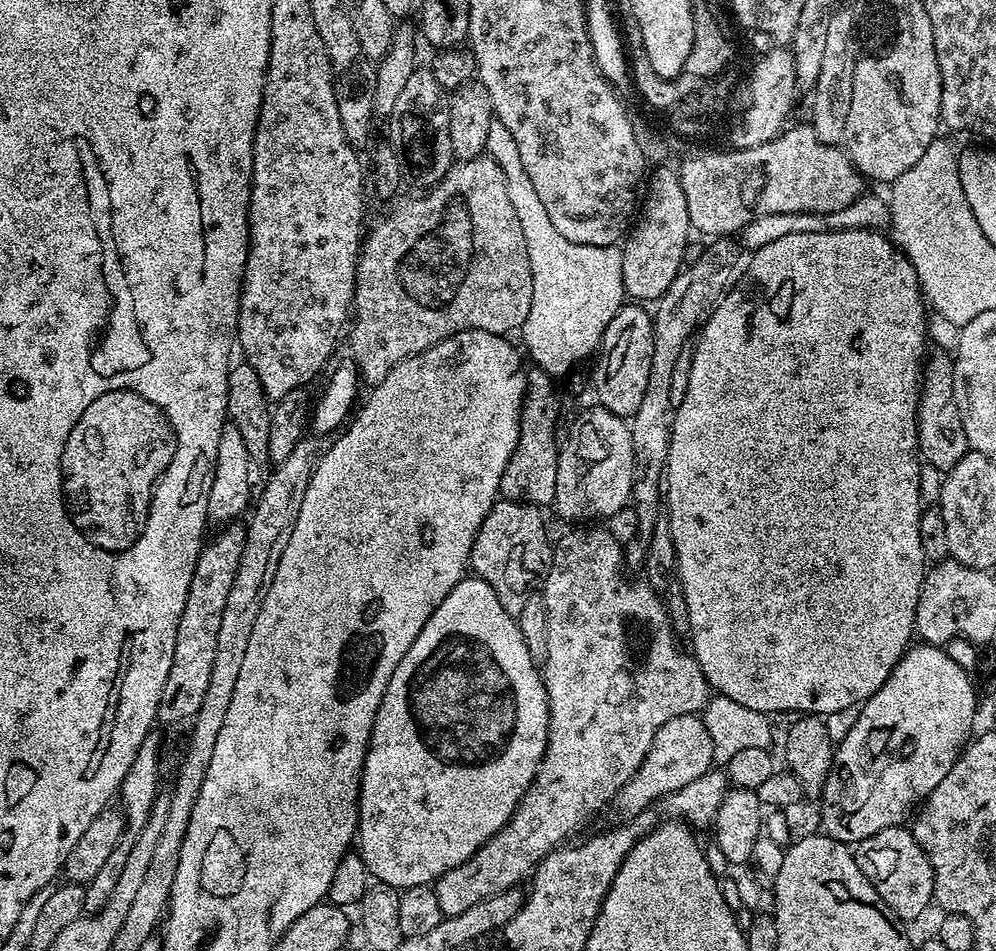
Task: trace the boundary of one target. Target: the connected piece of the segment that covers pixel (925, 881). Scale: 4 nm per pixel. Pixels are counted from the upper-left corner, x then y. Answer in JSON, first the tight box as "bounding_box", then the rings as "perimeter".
{"bounding_box":[854,827,934,922],"perimeter":[[[907,827],[878,830],[878,834],[855,845],[854,855],[862,874],[866,874],[870,886],[878,890],[878,898],[882,898],[882,902],[894,910],[897,920],[907,922],[918,918],[918,914],[933,903],[934,870],[930,866],[930,858],[926,858],[922,846],[918,846]]]}

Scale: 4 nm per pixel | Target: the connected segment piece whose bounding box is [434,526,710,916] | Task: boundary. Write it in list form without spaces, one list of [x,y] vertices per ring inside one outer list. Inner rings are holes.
[[[576,526],[573,528],[576,528],[573,532],[568,532],[560,541],[555,541],[552,549],[552,565],[542,585],[542,599],[548,619],[546,658],[542,662],[542,675],[548,695],[548,709],[550,710],[548,741],[546,742],[544,757],[536,772],[534,782],[526,790],[524,797],[520,799],[520,804],[514,810],[512,817],[506,822],[506,826],[502,826],[502,830],[498,830],[498,834],[489,838],[469,860],[454,866],[446,874],[437,878],[434,887],[438,894],[438,906],[442,906],[445,916],[462,914],[462,910],[470,910],[470,906],[478,906],[478,902],[482,902],[494,894],[505,892],[508,888],[517,887],[523,876],[524,879],[531,877],[536,865],[545,856],[549,856],[550,853],[561,847],[569,839],[567,836],[579,824],[586,823],[595,812],[602,811],[607,804],[609,807],[615,801],[618,790],[622,790],[622,786],[626,786],[626,782],[630,782],[630,778],[636,773],[638,766],[642,766],[642,762],[654,742],[654,734],[658,734],[658,730],[662,730],[662,726],[666,722],[670,722],[670,718],[700,714],[708,707],[710,699],[708,680],[702,674],[702,670],[691,651],[684,649],[683,652],[680,649],[680,644],[676,641],[679,640],[678,633],[672,629],[671,619],[668,616],[661,593],[640,578],[639,580],[632,580],[628,584],[627,578],[620,573],[620,563],[624,560],[623,554],[620,553],[620,544],[604,529],[604,526]]]

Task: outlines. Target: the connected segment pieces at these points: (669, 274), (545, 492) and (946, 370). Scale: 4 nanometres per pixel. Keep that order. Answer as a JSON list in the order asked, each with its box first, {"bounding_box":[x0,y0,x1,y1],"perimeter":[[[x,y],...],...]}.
[{"bounding_box":[622,166,692,302],"perimeter":[[[660,166],[652,174],[650,172],[645,190],[637,216],[622,244],[622,274],[624,292],[629,299],[655,302],[664,295],[681,271],[683,252],[690,241],[692,227],[680,176],[674,168]]]},{"bounding_box":[500,392,562,506],"perimeter":[[[536,392],[524,393],[524,403],[520,407],[518,442],[514,446],[514,454],[510,454],[510,462],[506,462],[506,470],[500,479],[500,496],[503,499],[537,506],[551,505],[555,501],[560,461],[556,427],[560,422],[562,412],[552,412],[552,408],[544,408],[544,396],[536,396]]]},{"bounding_box":[916,357,970,474],"perimeter":[[[927,357],[922,368],[920,401],[916,407],[916,437],[920,443],[918,455],[925,465],[937,468],[940,474],[946,474],[967,454],[970,449],[966,438],[966,426],[962,426],[962,414],[954,398],[953,357]]]}]

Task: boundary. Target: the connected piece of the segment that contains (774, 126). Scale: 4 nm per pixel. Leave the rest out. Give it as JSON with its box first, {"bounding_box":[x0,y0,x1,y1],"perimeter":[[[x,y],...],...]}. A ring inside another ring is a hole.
{"bounding_box":[728,47,798,149],"perimeter":[[[769,47],[757,60],[760,61],[753,66],[748,76],[748,105],[741,116],[733,118],[732,129],[728,132],[733,149],[754,148],[779,136],[786,124],[784,119],[791,112],[792,103],[798,95],[794,58],[787,47]]]}

